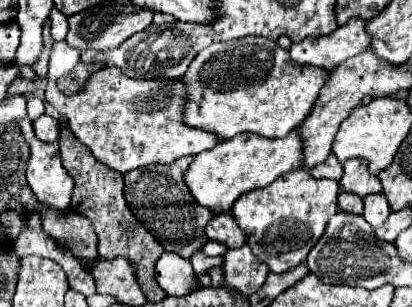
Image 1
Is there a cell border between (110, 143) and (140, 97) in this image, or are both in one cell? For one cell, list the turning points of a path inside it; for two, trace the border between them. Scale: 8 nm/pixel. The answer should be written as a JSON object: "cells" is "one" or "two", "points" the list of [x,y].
{"cells":"one","points":[[124,114]]}

